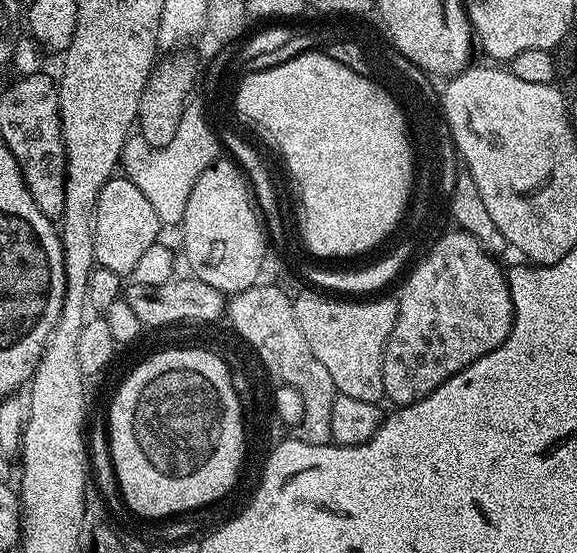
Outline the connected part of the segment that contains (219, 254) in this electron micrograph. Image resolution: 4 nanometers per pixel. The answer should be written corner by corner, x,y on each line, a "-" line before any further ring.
220,157
209,165
194,181
190,201
186,201
184,230
184,259
193,276
206,285
224,292
225,296
257,286
260,270
264,267
266,232
253,200
244,172
231,158

